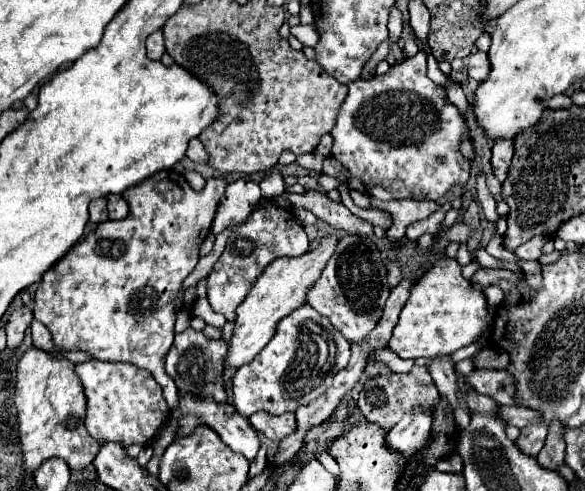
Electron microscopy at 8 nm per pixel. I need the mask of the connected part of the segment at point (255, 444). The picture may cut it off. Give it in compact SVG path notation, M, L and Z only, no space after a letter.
M181 395L179 407L171 413L179 419L185 413L195 413L205 419L205 423L215 429L215 433L223 439L227 447L235 453L241 453L249 463L255 461L259 451L259 437L257 431L251 427L249 419L233 413L231 405L215 403L211 397L197 399L193 395Z

